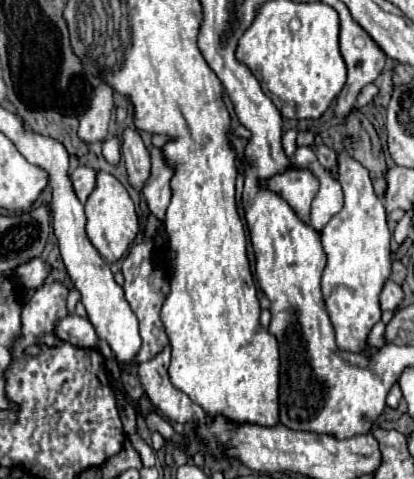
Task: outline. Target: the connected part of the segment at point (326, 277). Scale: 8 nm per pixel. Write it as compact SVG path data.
M341 152L339 174L345 192L345 206L319 232L323 250L327 254L321 288L337 334L337 346L341 350L359 352L367 346L365 338L373 324L381 320L379 294L391 274L391 232L387 226L385 206L375 196L367 168L363 168L347 152Z

